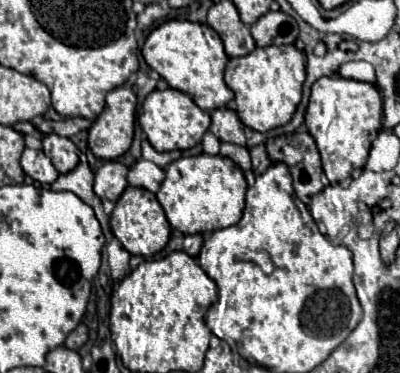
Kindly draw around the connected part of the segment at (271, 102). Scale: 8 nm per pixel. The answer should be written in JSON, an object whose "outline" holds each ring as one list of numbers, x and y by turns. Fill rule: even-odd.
{"outline":[[294,45,256,47,244,57,234,57,226,65,224,81,234,91,236,113,244,125,254,131,266,133,286,125,302,97,302,83,306,79,304,55]]}

